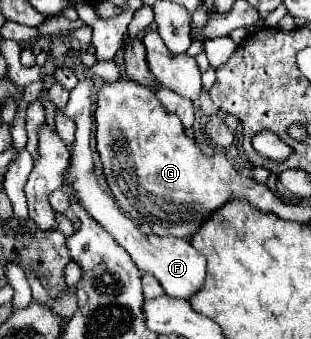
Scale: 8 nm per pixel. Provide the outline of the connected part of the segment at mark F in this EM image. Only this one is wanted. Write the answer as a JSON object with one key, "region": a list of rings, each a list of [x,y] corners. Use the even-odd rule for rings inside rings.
{"region":[[[83,78],[71,90],[71,98],[69,98],[67,106],[63,108],[63,114],[67,114],[69,118],[73,118],[77,122],[71,168],[65,174],[65,180],[73,182],[73,188],[77,192],[81,204],[85,206],[85,210],[91,214],[91,218],[95,218],[117,240],[117,244],[129,252],[129,256],[133,258],[133,262],[137,264],[137,268],[141,272],[153,274],[161,282],[165,294],[169,294],[173,298],[189,300],[193,294],[197,294],[197,290],[201,290],[201,284],[205,284],[205,256],[199,254],[183,238],[155,236],[155,234],[145,236],[139,230],[139,224],[133,222],[129,216],[125,216],[117,208],[113,196],[99,188],[97,176],[93,174],[93,160],[91,160],[91,150],[89,150],[89,134],[91,134],[91,124],[93,124],[93,94],[95,94],[95,82],[91,78]]]}

